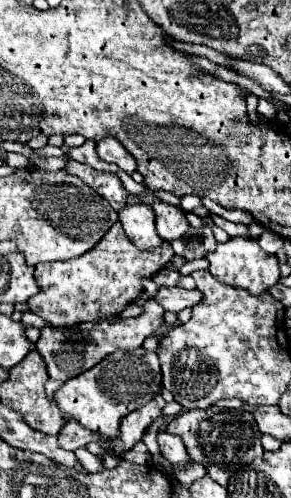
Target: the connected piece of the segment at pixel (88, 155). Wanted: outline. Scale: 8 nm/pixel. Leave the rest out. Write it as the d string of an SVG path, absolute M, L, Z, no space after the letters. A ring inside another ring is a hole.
M85 141L81 147L75 147L75 149L69 149L69 157L79 161L79 163L87 163L91 165L93 169L97 171L111 171L111 173L119 173L121 169L117 165L111 165L111 163L105 163L97 157L97 151L95 151L95 143L93 141Z

